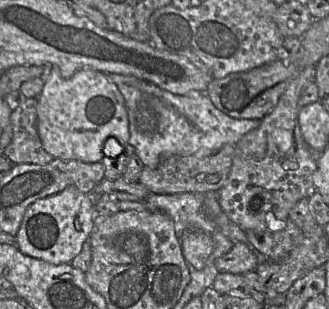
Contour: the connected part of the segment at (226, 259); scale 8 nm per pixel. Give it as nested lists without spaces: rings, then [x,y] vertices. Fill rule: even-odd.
[[[243,242],[234,243],[232,249],[215,261],[217,270],[225,273],[244,274],[255,271],[259,256],[255,249]]]

